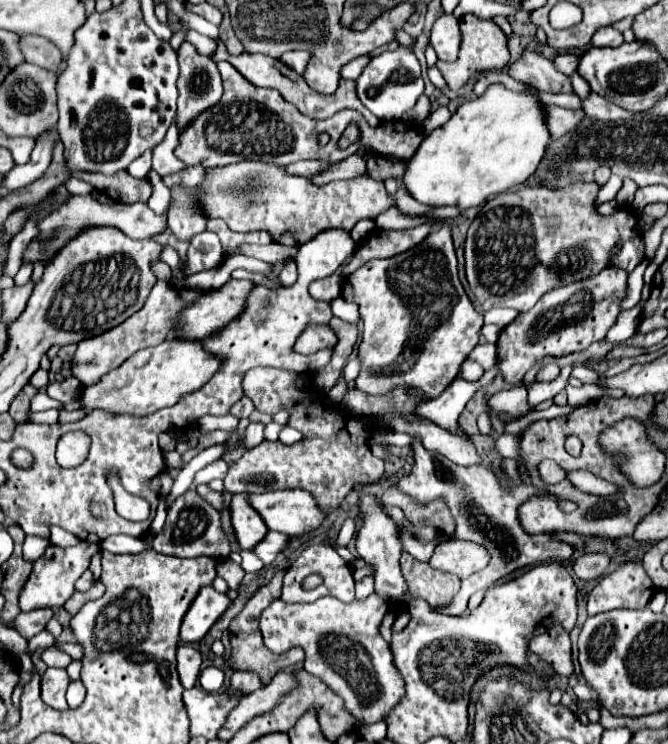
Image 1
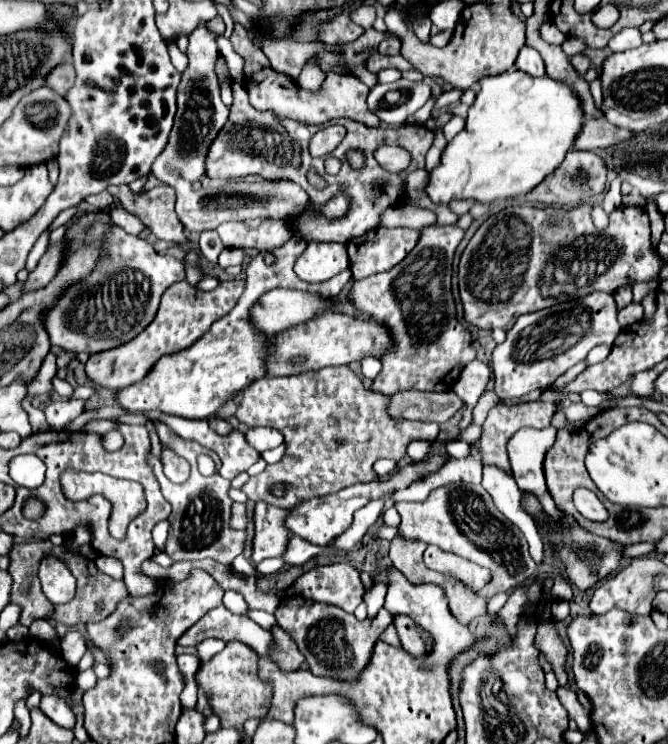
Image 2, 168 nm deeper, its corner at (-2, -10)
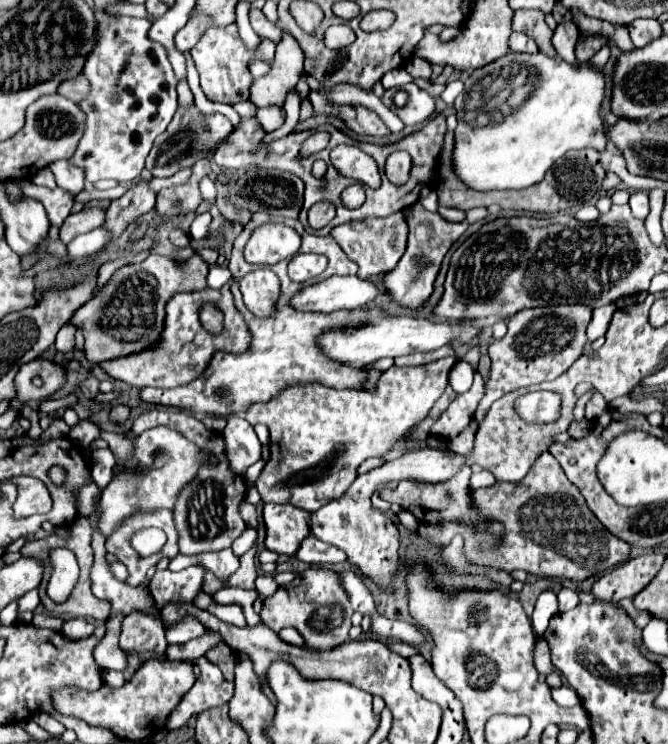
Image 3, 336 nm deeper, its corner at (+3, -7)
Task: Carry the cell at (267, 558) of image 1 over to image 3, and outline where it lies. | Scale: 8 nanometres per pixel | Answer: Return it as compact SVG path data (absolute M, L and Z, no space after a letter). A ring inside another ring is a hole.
M307 536L301 542L299 552L295 552L295 558L305 562L305 564L337 564L337 562L347 560L347 556L341 548L335 548L327 542L321 542L315 536Z

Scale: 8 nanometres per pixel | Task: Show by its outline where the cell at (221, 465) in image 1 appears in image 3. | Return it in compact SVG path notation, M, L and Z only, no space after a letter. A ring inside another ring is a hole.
M231 416L227 420L223 440L227 444L227 460L231 464L231 472L239 472L239 476L243 476L251 464L261 460L261 442L253 432L253 426L247 424L243 416Z

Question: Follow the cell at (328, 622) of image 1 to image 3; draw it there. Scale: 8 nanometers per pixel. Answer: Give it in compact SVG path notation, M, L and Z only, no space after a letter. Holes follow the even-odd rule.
M309 568L301 572L291 584L279 586L279 590L271 598L263 600L261 610L265 626L269 626L275 632L279 632L285 626L291 626L303 636L305 646L315 648L319 652L337 648L339 644L345 644L349 640L351 614L353 608L345 590L341 588L339 576L333 570L325 568Z

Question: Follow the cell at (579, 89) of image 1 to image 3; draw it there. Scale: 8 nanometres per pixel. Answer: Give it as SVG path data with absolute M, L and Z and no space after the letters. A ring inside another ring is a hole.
M606 44L603 46L599 52L597 52L590 60L589 60L589 65L595 67L595 68L601 68L603 67L606 62L608 61L610 57L610 46L609 44Z

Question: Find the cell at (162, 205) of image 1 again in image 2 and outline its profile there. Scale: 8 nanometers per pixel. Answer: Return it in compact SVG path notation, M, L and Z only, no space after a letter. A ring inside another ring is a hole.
M116 205L111 211L111 218L117 226L121 227L130 235L137 236L145 229L144 224L136 217L128 213L122 206Z

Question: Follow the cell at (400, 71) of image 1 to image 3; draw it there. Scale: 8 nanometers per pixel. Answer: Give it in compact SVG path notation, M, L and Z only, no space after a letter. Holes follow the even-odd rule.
M413 82L405 84L405 88L397 88L397 86L395 88L387 88L385 94L381 96L381 102L391 112L395 112L403 120L403 124L407 124L407 126L415 126L415 124L425 122L433 114L433 110L435 110L435 100L425 90L421 90L417 84L413 84ZM399 90L405 90L407 92L405 106L397 106L393 102L393 96Z

